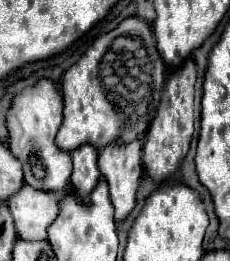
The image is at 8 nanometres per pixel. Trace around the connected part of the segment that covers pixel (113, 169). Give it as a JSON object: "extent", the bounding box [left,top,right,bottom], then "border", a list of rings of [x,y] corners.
{"extent":[98,143,142,223],"border":[[[112,143],[98,153],[98,167],[110,185],[114,221],[120,223],[136,205],[136,191],[142,179],[142,143]]]}

